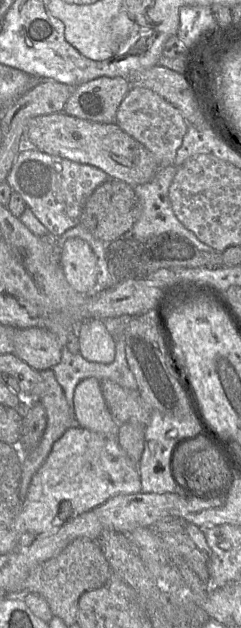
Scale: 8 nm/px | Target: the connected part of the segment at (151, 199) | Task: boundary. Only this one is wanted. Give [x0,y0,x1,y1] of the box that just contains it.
[123,165,215,252]

